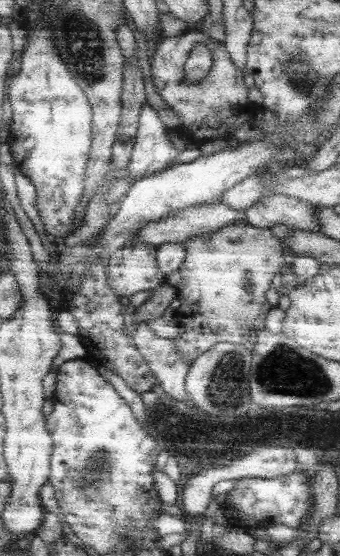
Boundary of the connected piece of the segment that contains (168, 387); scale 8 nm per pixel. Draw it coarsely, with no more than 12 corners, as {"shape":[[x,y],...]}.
{"shape":[[143,322],[133,341],[174,400],[185,389],[190,362]]}

